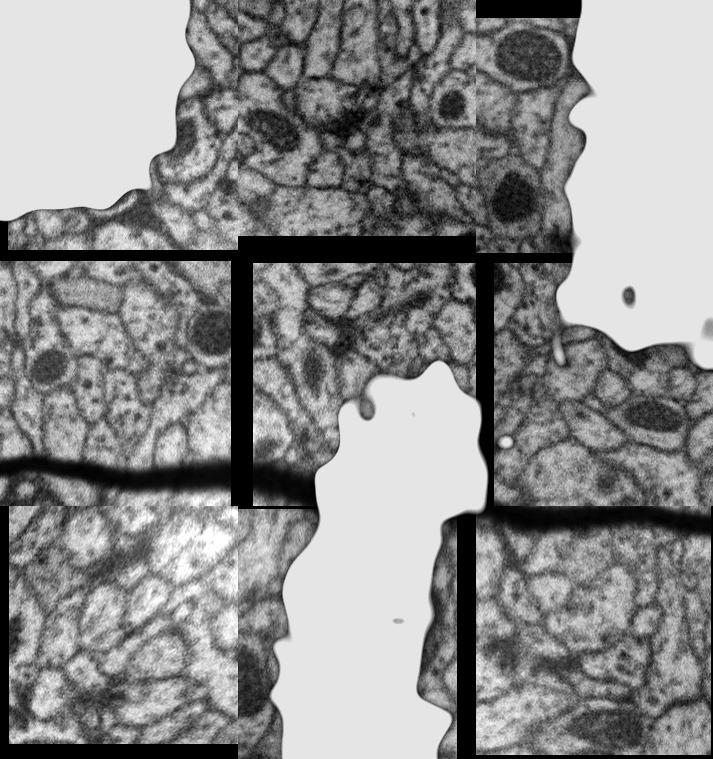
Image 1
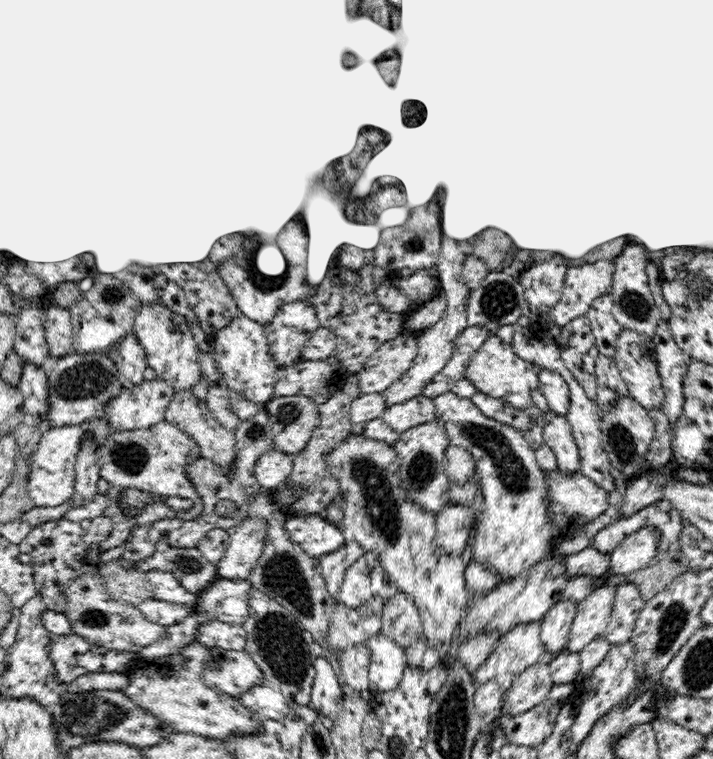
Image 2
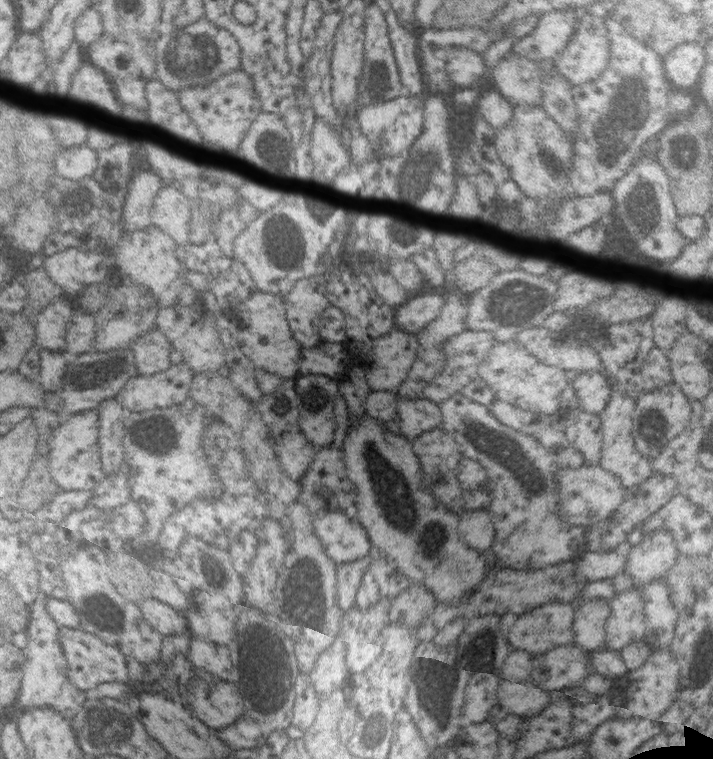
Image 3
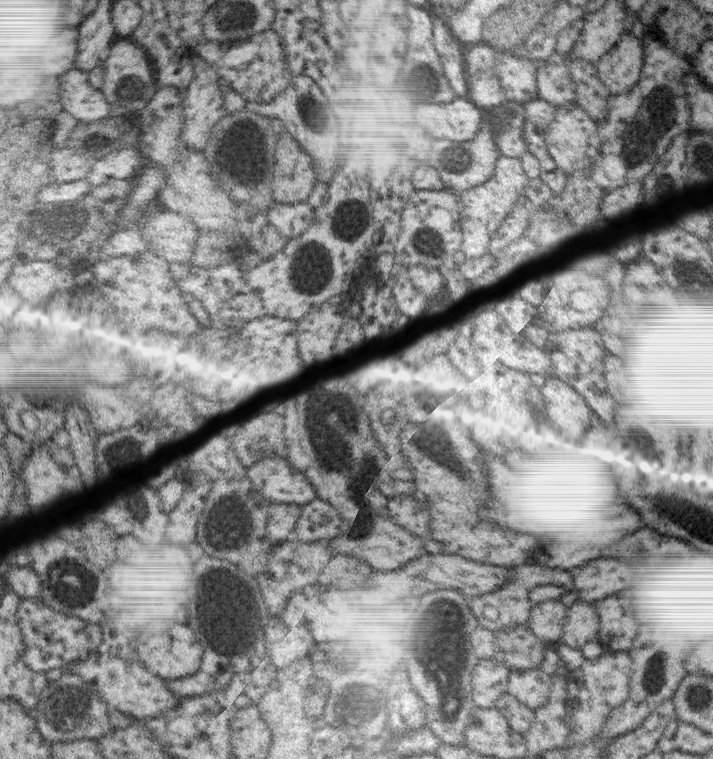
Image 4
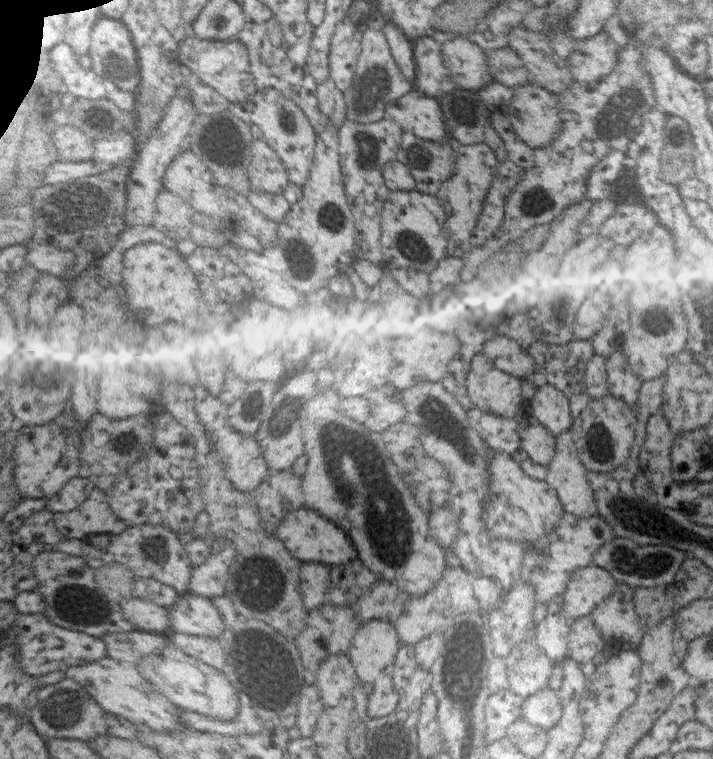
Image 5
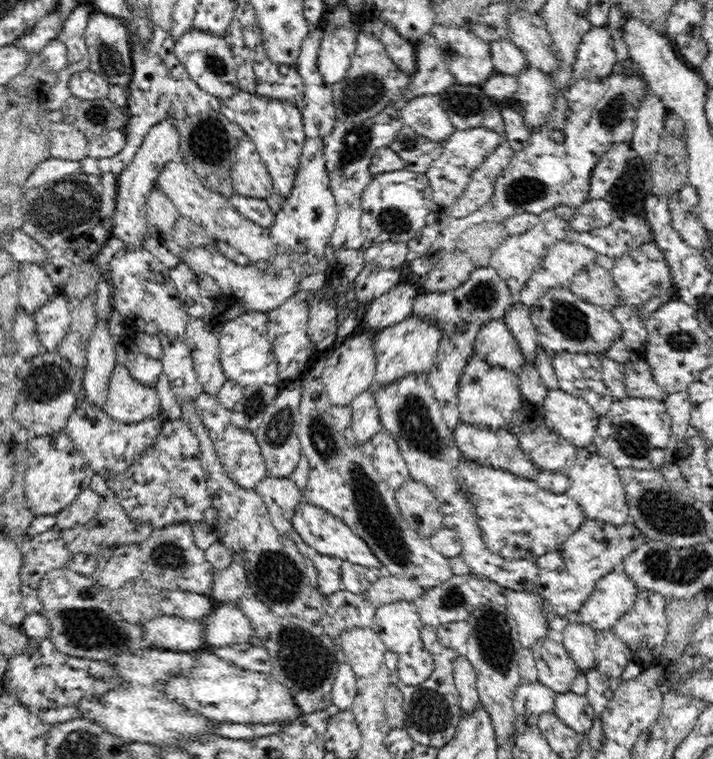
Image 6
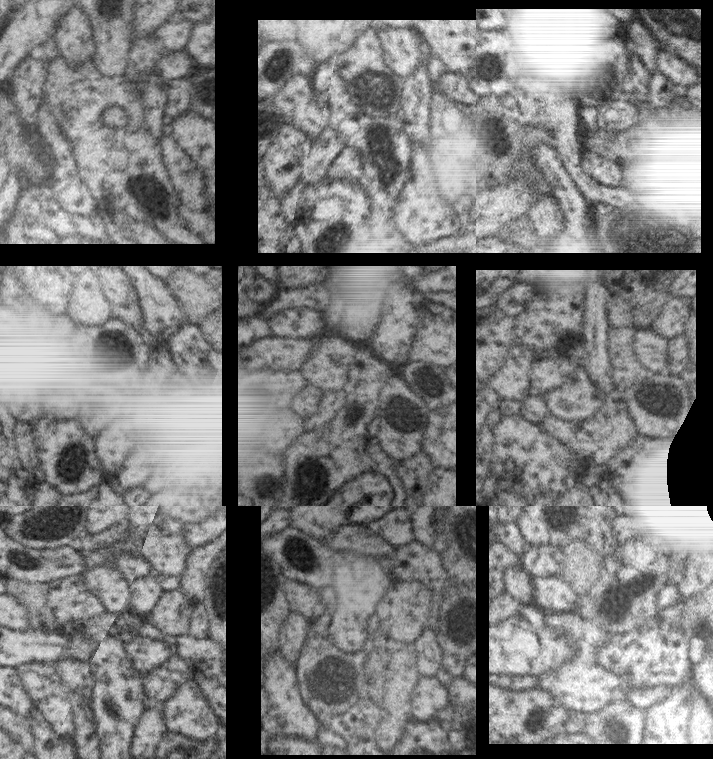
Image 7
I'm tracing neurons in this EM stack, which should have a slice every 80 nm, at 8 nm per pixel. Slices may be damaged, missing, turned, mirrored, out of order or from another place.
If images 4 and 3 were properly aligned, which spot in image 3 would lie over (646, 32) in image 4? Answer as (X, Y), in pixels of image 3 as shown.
(618, 31)

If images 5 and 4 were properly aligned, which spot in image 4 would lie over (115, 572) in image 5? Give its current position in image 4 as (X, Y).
(100, 534)

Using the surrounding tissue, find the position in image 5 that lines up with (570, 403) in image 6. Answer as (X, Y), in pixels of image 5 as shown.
(559, 396)

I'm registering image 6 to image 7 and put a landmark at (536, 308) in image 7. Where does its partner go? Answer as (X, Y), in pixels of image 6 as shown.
(166, 300)

